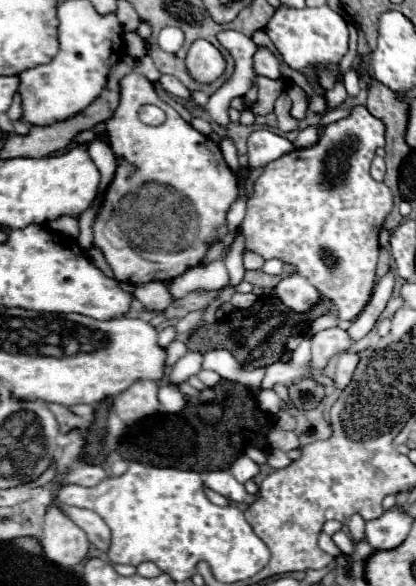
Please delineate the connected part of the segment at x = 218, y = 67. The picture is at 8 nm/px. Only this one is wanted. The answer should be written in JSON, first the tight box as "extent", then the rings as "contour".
{"extent":[186,39,226,83],"contour":[[[198,39],[190,45],[186,55],[186,69],[198,83],[212,83],[226,71],[226,59],[218,47],[206,39]]]}

